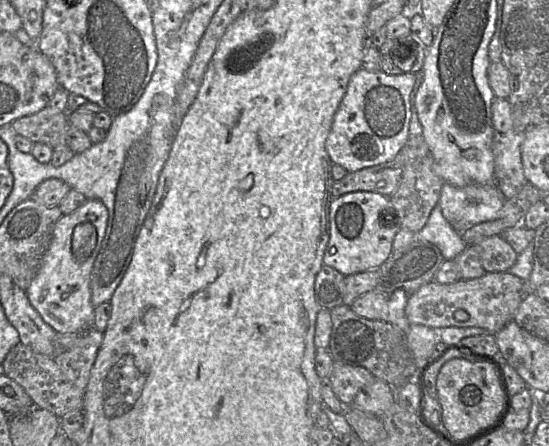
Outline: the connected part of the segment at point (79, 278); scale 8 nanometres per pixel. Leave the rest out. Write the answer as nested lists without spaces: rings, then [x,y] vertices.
[[[87,199],[72,213],[62,215],[55,224],[48,249],[26,295],[44,322],[57,333],[80,333],[94,327],[90,275],[107,221],[106,206],[99,200]]]

